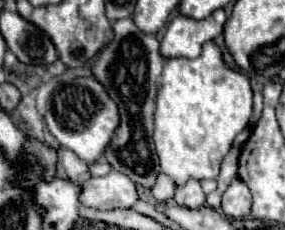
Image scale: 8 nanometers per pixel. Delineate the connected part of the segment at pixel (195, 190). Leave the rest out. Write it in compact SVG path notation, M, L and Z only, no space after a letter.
M188 180L184 186L178 186L174 192L174 202L186 208L202 208L206 204L206 194L198 180Z

